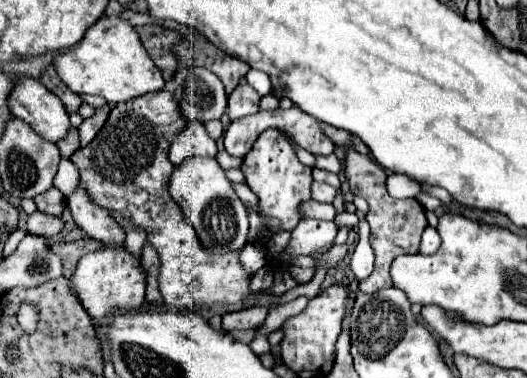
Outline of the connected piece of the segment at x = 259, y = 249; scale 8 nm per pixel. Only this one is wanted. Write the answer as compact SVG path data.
M247 244L239 252L239 262L247 274L255 274L261 266L267 264L267 258L269 258L267 250L261 244Z

